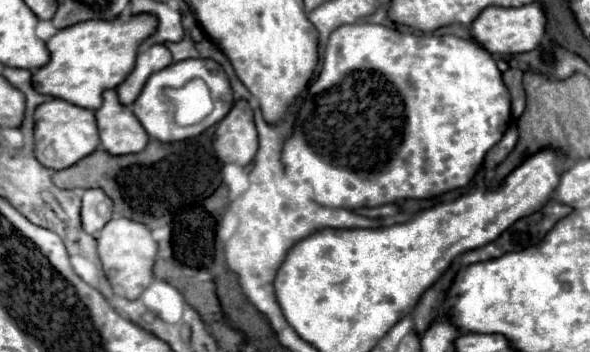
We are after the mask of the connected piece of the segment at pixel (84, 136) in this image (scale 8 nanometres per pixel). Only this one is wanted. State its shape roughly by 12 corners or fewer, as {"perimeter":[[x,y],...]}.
{"perimeter":[[35,110],[35,156],[63,170],[99,148],[95,112]]}

